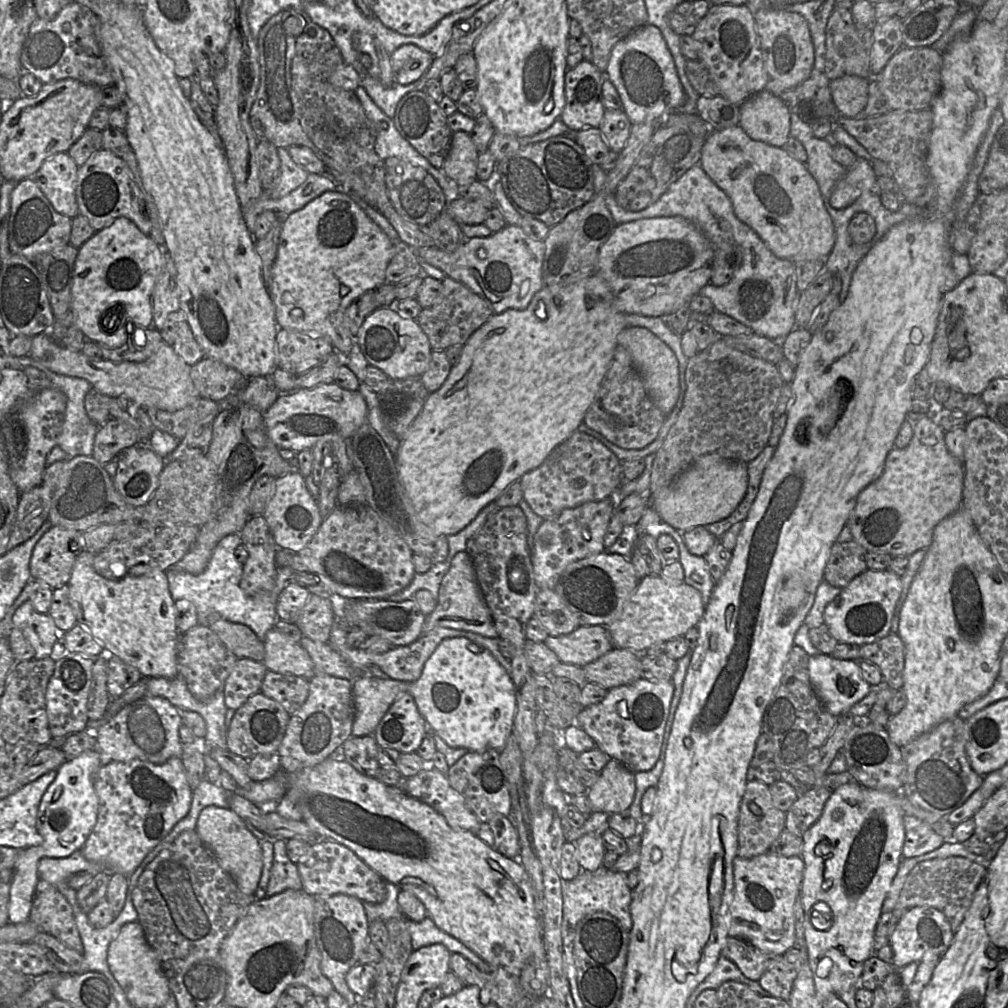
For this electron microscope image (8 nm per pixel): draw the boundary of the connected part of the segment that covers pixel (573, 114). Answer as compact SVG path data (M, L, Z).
M585 59L566 71L565 106L560 119L570 129L599 128L606 110L602 97L605 76Z

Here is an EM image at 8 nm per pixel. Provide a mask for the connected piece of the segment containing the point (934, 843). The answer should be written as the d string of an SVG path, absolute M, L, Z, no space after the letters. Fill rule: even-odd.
M904 815L903 824L905 839L902 858L921 856L939 848L945 842L943 837L916 817Z

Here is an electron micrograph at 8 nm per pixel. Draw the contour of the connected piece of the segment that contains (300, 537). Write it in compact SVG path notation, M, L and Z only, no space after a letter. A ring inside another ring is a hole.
M298 471L275 479L275 493L262 514L277 548L287 548L295 552L301 551L317 532L323 521L318 503L311 495Z

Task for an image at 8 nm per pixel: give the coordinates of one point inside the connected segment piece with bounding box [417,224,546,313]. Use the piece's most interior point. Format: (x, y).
(506, 268)

